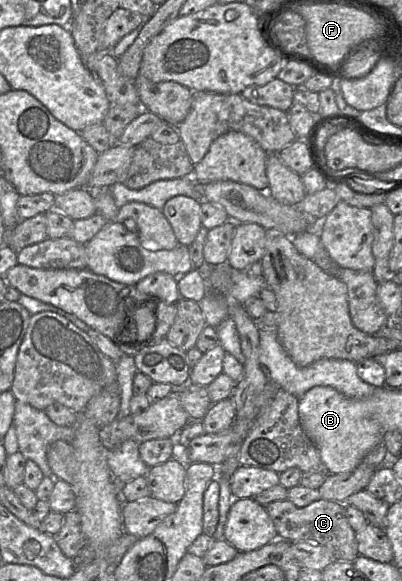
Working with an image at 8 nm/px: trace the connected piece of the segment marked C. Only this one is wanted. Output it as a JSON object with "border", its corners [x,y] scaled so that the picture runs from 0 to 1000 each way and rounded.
{"border":[[[796,857],[764,871],[739,873],[709,859],[679,862],[659,874],[682,900],[694,928],[794,936],[818,945],[841,966],[878,967],[893,957],[886,916],[868,900],[858,866]]]}

